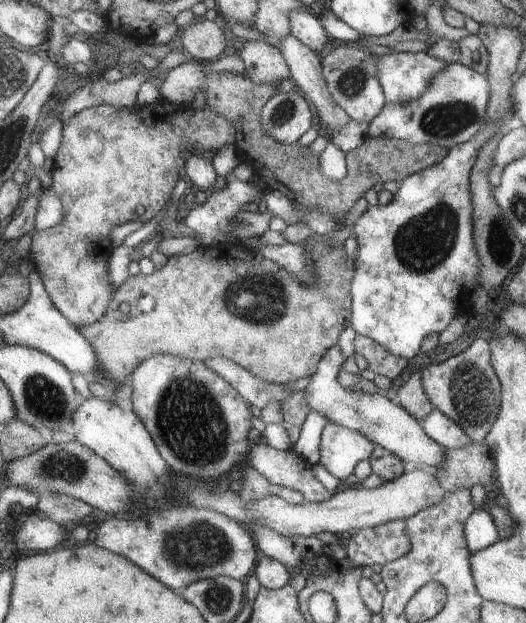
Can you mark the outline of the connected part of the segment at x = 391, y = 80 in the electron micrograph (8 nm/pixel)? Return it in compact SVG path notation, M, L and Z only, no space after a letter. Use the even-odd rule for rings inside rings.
M395 51L376 60L376 75L387 102L406 103L421 96L445 65L426 51Z

